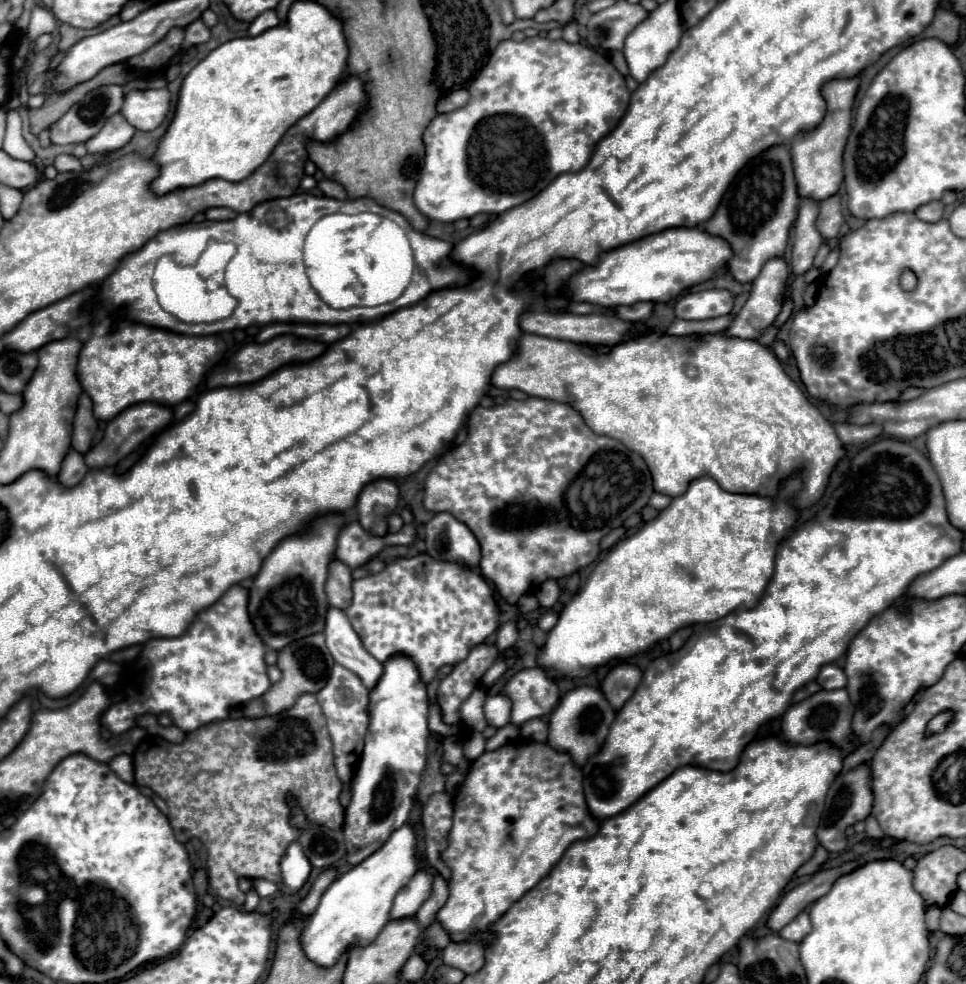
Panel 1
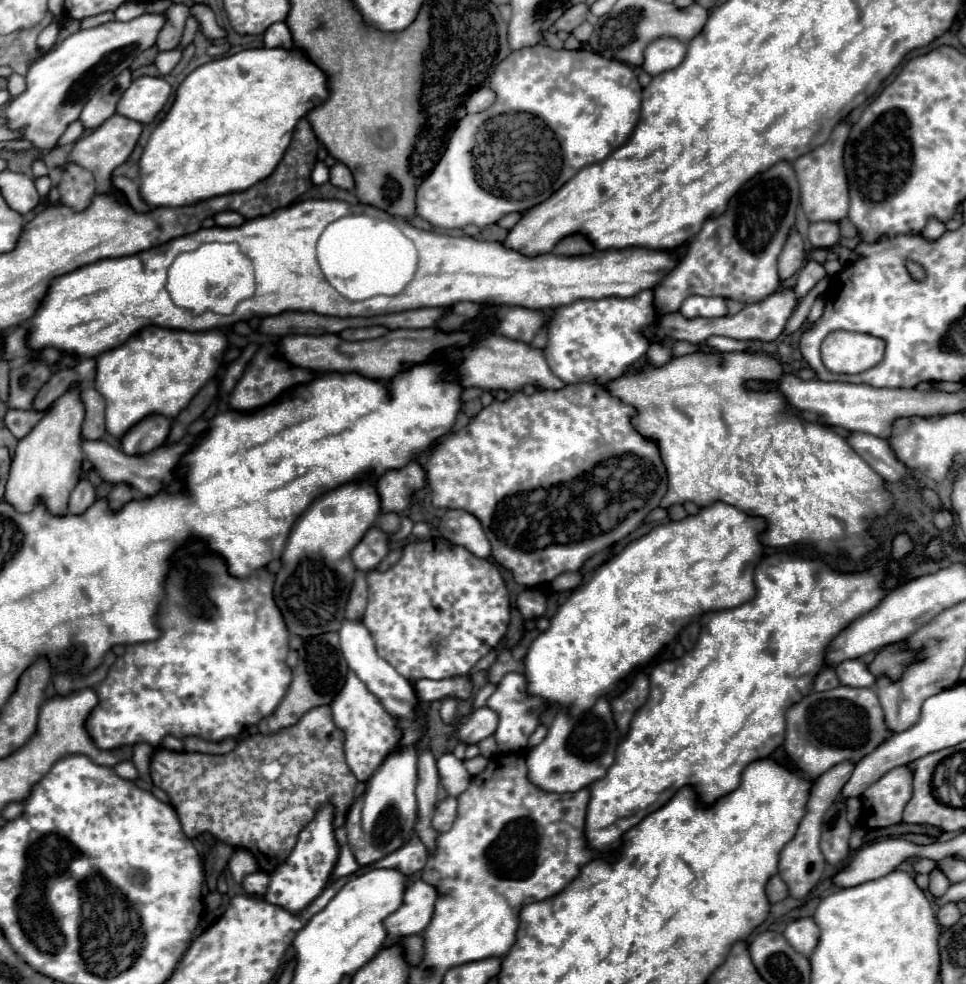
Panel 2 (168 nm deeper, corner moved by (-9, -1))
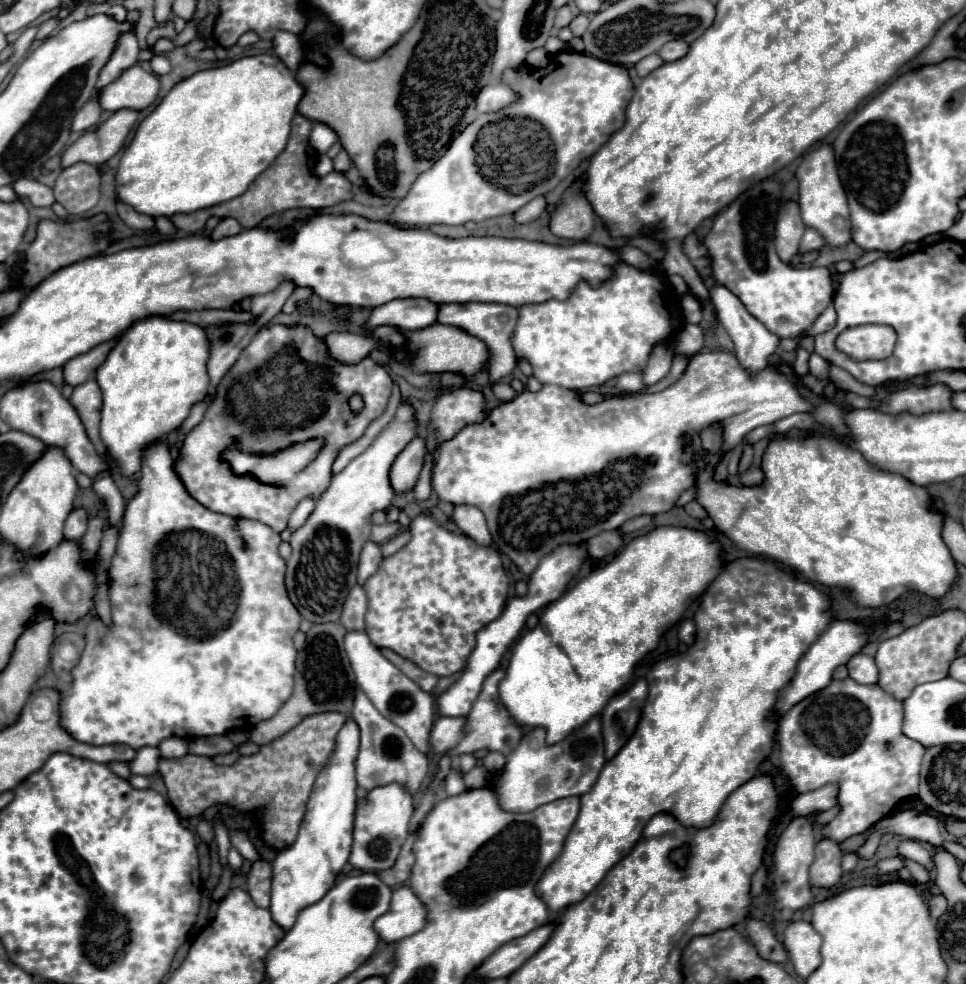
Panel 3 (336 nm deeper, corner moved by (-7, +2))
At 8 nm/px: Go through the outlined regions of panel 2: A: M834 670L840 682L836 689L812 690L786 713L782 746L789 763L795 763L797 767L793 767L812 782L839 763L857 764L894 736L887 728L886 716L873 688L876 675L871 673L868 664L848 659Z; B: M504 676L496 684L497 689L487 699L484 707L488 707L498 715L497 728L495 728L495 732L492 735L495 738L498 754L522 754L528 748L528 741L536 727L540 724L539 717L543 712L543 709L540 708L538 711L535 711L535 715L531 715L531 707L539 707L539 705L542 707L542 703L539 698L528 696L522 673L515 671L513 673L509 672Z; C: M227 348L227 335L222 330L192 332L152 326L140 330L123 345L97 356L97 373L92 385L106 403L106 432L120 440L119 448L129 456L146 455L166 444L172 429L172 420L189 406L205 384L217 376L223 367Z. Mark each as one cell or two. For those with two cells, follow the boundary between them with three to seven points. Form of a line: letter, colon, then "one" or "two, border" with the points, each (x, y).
A: two, border (840, 684), (856, 687), (872, 687)
B: one
C: two, border (171, 420), (161, 414), (151, 414), (137, 422), (120, 440)

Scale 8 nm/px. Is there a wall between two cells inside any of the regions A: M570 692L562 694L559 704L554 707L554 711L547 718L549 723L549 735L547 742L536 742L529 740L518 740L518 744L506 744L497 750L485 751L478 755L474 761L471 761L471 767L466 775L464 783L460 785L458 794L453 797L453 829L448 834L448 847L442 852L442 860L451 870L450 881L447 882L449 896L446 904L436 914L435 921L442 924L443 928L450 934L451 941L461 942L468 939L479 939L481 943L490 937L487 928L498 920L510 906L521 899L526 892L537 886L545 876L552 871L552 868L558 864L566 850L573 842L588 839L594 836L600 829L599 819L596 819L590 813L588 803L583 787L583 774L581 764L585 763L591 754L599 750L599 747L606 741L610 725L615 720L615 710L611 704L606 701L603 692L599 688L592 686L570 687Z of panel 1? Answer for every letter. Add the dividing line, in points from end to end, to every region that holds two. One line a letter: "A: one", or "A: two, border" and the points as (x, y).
A: two, border (546, 743), (549, 743), (555, 749), (567, 751), (571, 758), (580, 765)

